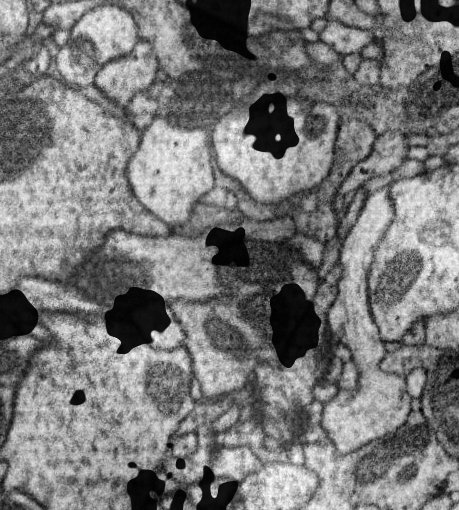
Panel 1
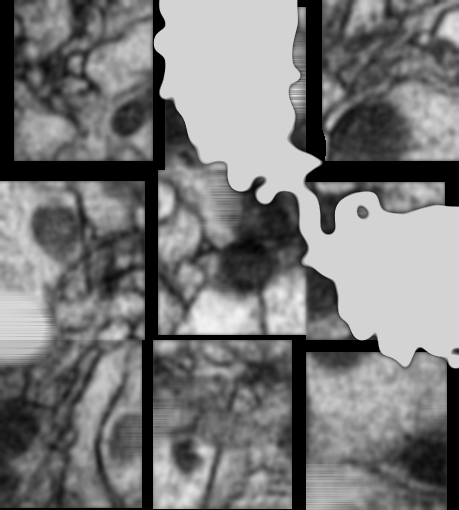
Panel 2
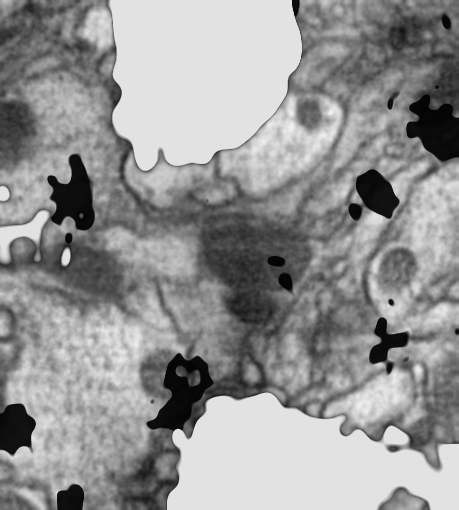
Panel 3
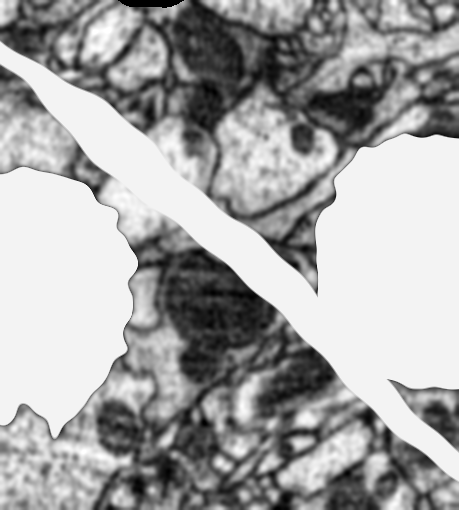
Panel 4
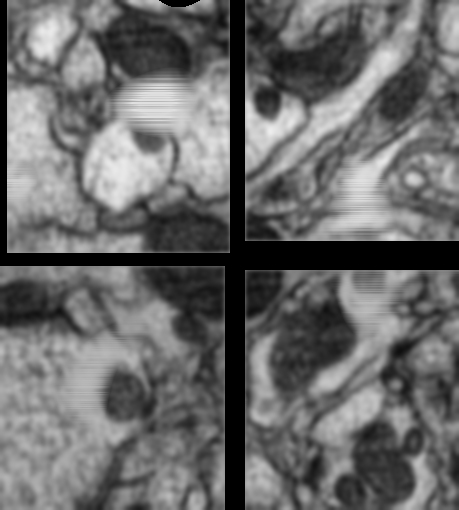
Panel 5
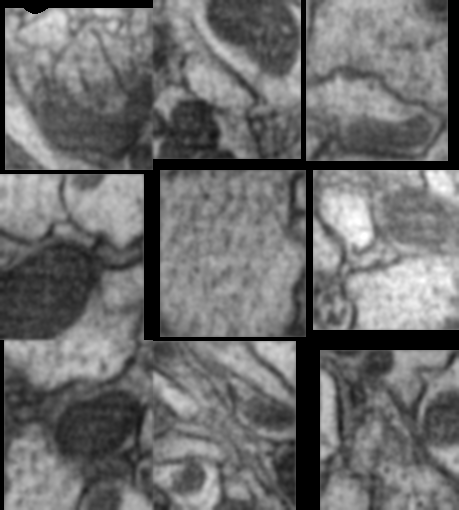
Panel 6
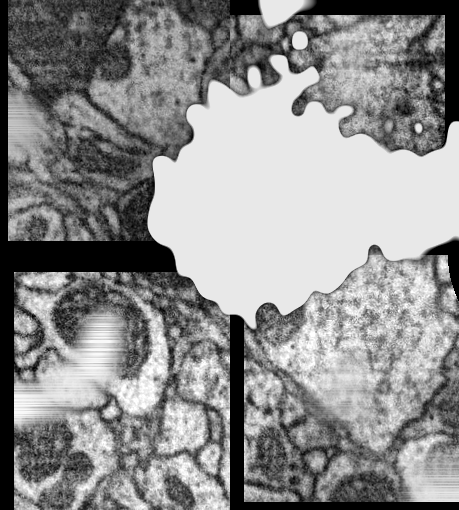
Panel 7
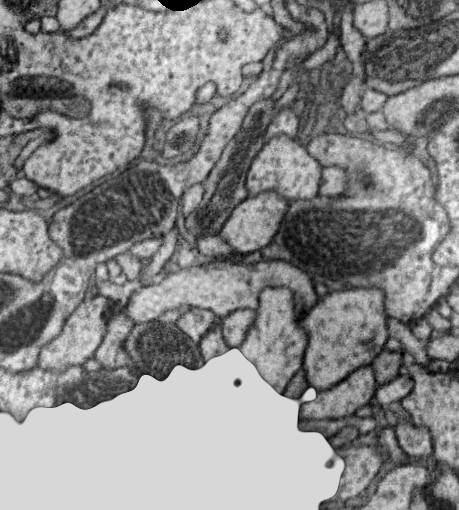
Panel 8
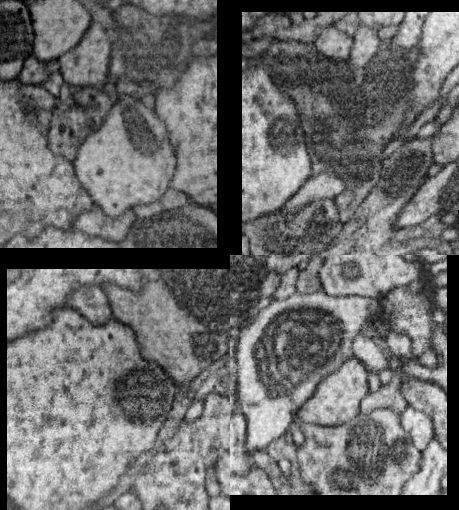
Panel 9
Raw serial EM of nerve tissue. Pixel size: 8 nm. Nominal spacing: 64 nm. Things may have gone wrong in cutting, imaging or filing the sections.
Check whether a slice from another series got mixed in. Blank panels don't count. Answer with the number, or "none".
8

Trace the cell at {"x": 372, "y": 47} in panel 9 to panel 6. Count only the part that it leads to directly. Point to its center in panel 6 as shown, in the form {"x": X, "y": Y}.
{"x": 73, "y": 82}

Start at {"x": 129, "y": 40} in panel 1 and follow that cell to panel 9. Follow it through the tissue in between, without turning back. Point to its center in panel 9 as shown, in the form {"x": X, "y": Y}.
{"x": 59, "y": 22}

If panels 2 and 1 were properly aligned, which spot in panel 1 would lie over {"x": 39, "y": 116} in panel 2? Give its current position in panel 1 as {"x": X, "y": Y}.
{"x": 275, "y": 463}

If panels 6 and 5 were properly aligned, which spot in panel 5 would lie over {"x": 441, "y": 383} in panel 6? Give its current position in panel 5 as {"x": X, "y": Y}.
{"x": 123, "y": 352}

